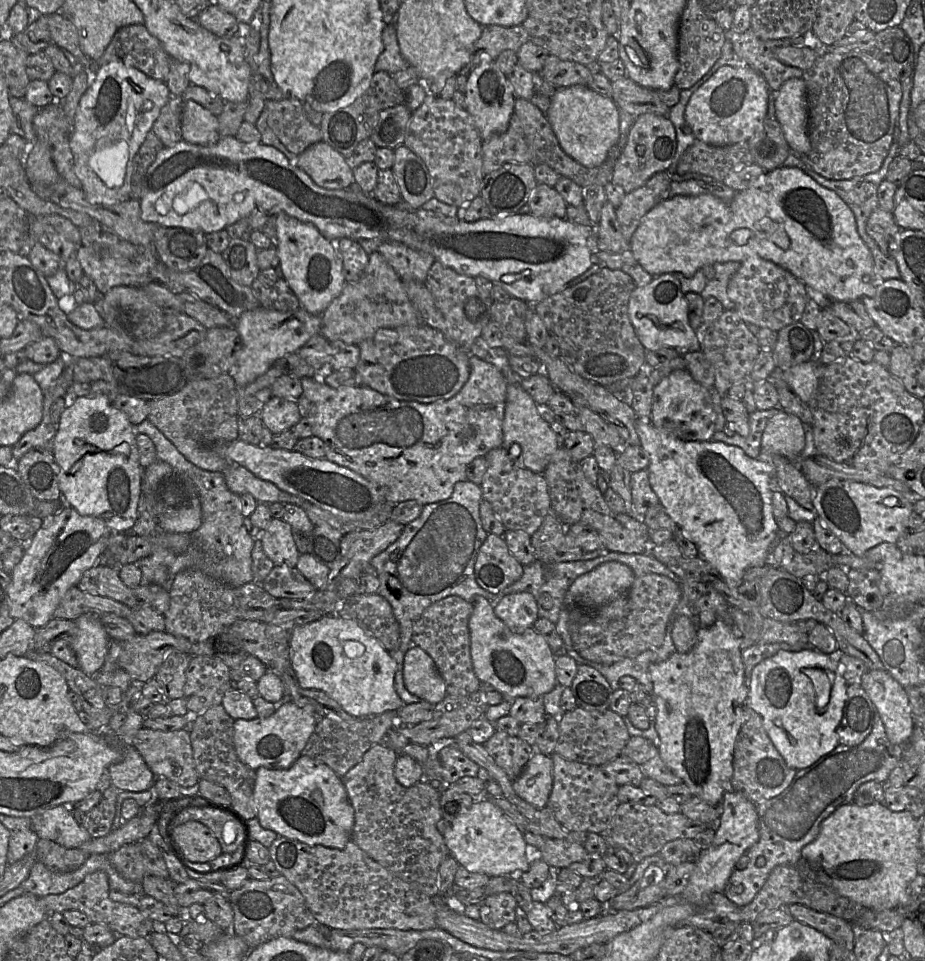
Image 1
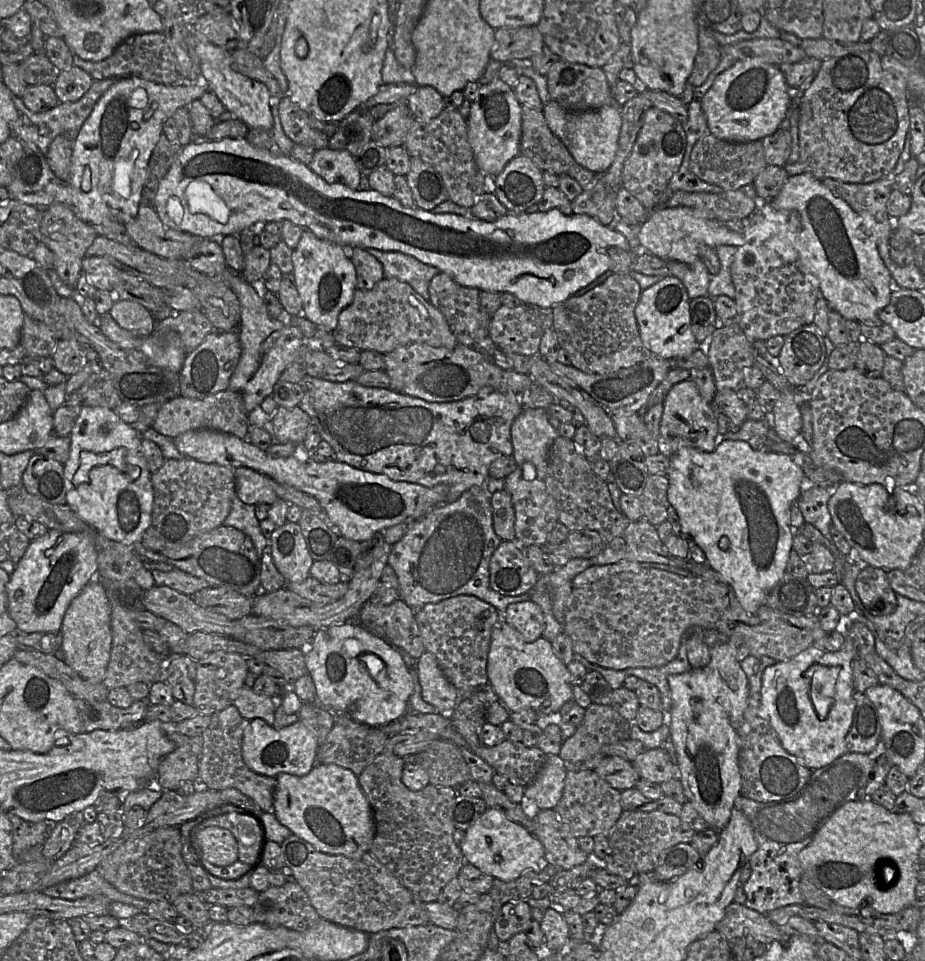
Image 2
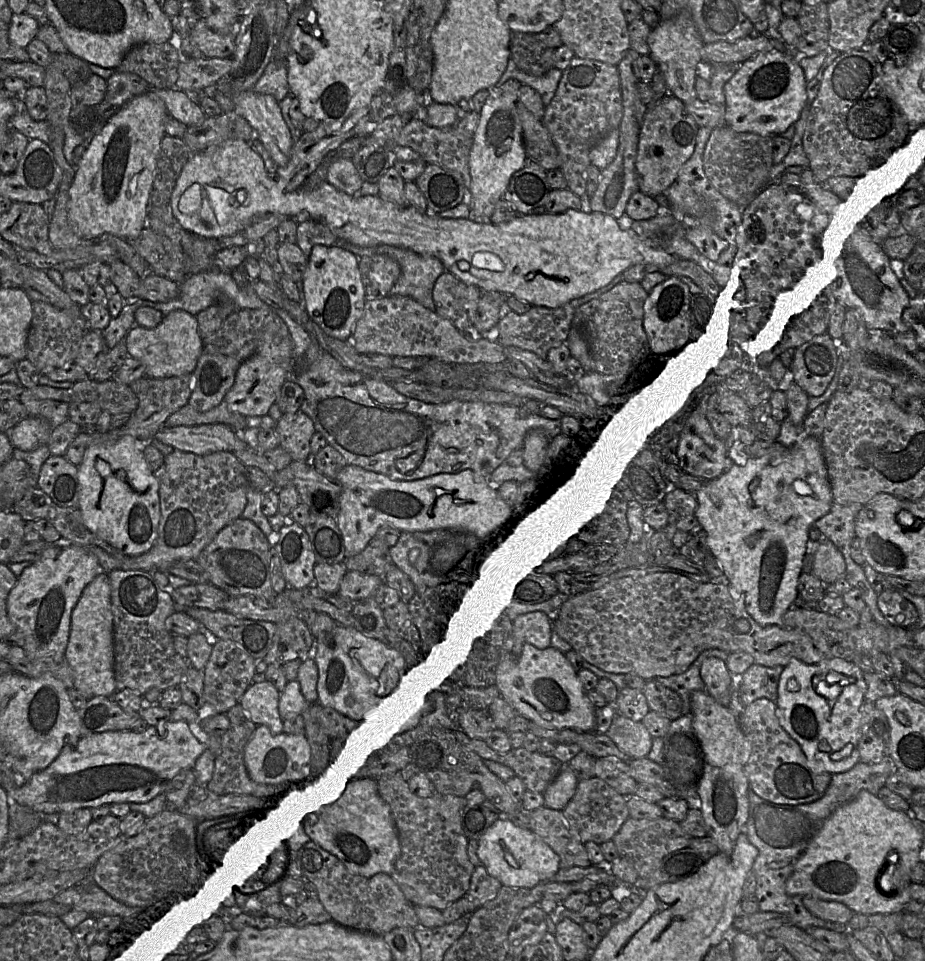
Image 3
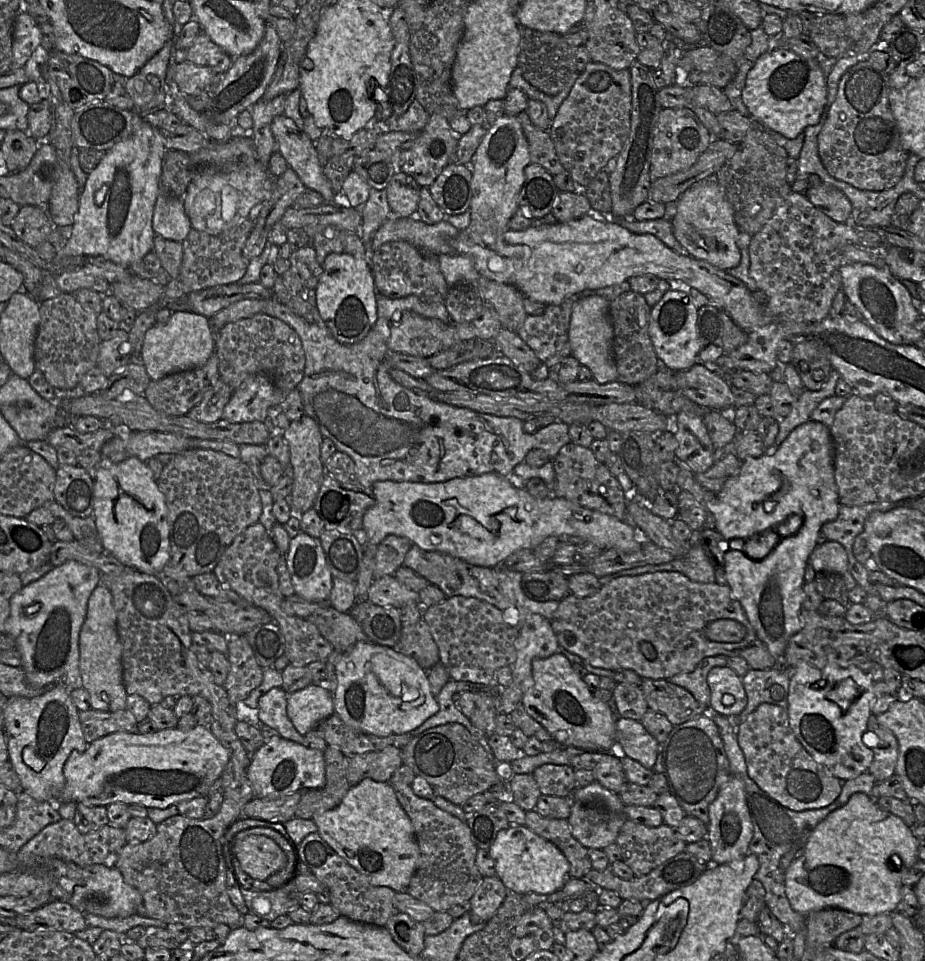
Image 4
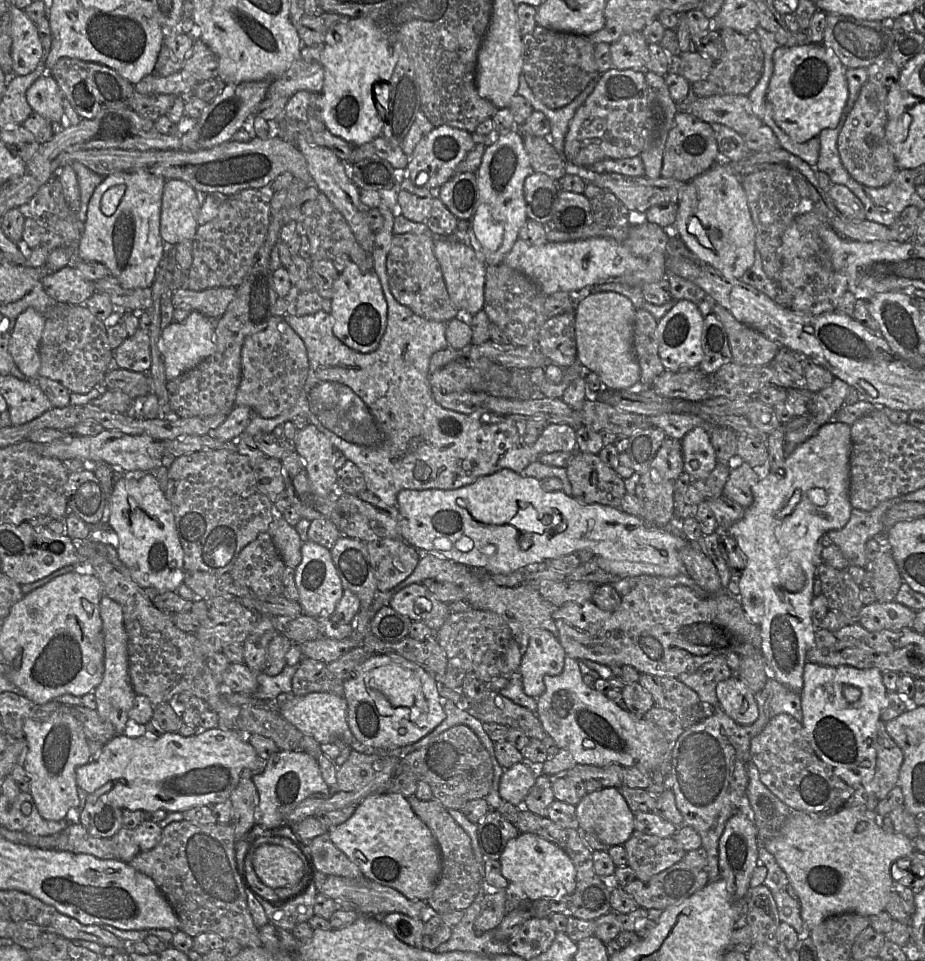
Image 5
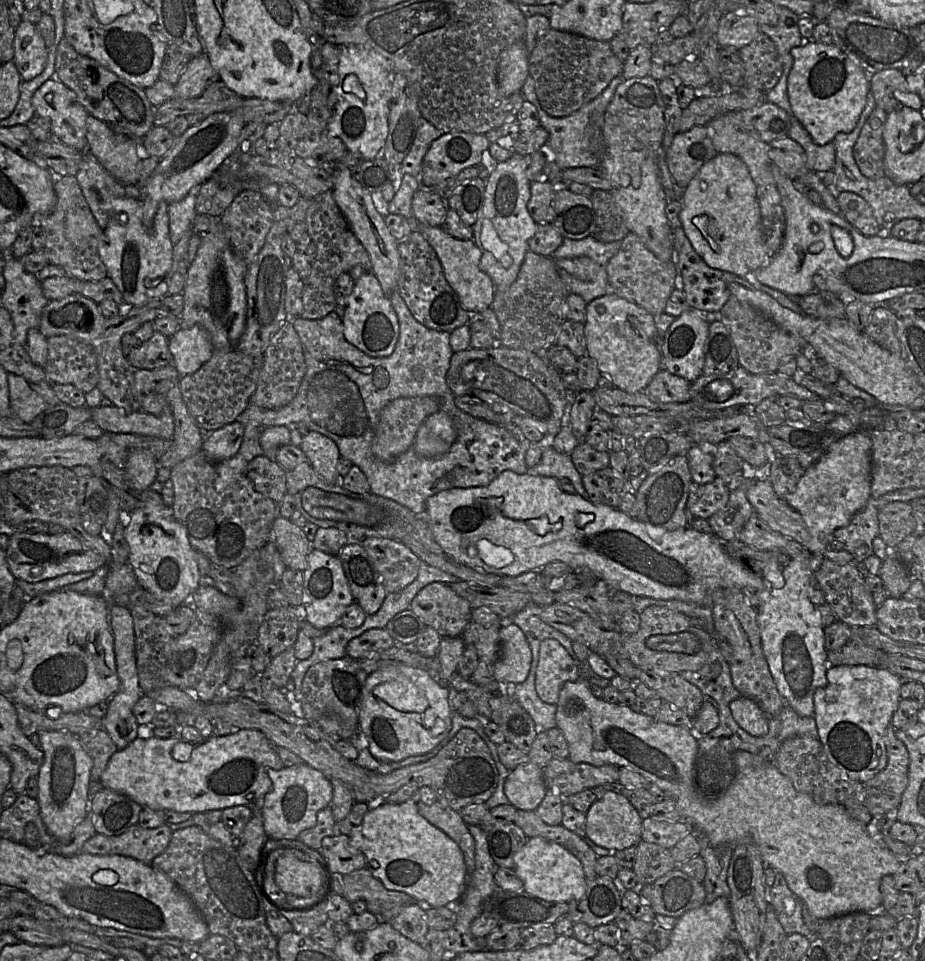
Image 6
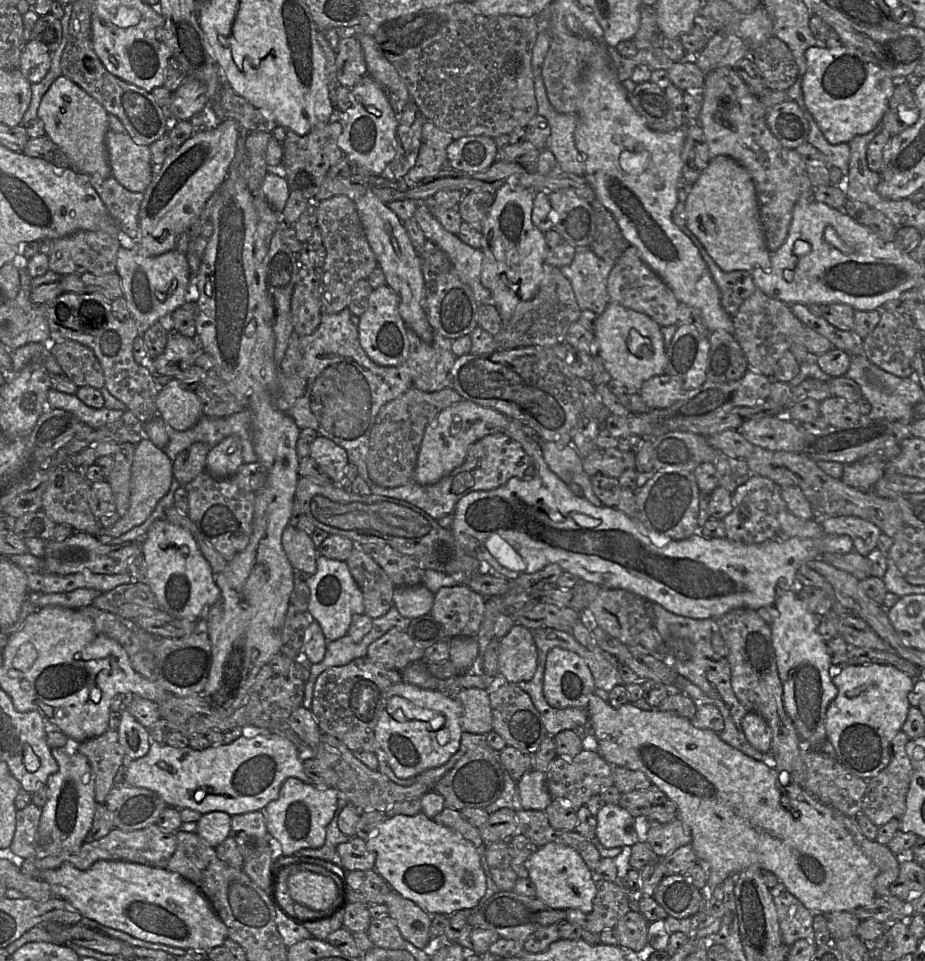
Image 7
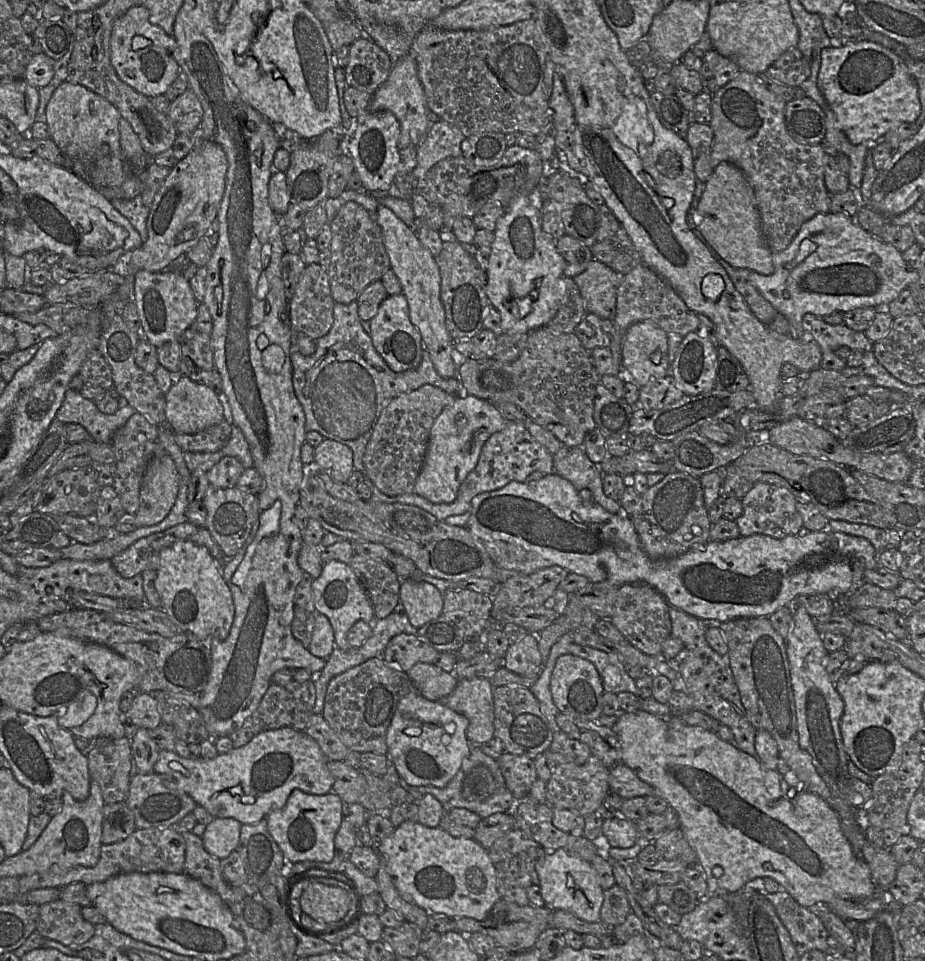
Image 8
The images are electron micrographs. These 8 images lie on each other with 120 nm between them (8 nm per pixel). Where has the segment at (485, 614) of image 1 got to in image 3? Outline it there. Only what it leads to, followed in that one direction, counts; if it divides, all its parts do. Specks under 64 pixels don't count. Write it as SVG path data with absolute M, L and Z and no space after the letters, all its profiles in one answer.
M525 643L519 656L515 656L509 651L502 653L496 666L495 684L500 695L518 714L528 718L538 726L546 729L573 729L582 732L592 732L595 729L596 707L587 698L587 690L585 690L565 655L552 646L538 649L529 643Z

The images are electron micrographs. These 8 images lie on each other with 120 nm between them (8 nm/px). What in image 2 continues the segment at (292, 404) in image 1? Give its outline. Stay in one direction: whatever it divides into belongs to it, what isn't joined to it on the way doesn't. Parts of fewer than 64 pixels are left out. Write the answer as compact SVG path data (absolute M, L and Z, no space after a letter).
M278 406L270 415L276 439L279 442L303 443L311 418L300 407L286 408Z

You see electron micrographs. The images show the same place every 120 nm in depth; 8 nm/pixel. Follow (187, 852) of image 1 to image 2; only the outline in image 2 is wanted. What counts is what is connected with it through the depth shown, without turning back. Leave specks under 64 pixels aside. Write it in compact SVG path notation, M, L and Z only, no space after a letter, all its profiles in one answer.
M214 826L199 828L194 847L204 860L216 866L230 866L238 860L238 841L227 829Z

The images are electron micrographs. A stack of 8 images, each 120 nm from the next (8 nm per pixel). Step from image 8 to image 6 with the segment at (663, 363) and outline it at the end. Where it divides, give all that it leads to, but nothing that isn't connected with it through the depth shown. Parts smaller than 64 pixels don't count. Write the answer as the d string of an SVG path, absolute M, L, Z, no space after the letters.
M608 293L587 303L583 324L587 355L596 361L599 370L609 377L614 388L628 393L641 392L662 369L654 316L636 303Z

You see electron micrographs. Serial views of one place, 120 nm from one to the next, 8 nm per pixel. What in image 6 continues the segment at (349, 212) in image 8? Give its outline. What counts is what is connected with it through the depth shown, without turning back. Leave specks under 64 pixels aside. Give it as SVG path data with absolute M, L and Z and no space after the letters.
M331 190L311 199L305 223L306 231L316 245L317 254L312 262L310 274L306 279L303 279L303 309L300 317L316 320L334 312L337 306L334 293L337 278L342 273L349 272L356 265L362 265L366 270L371 271L372 264L368 252L352 231L348 221L338 207Z

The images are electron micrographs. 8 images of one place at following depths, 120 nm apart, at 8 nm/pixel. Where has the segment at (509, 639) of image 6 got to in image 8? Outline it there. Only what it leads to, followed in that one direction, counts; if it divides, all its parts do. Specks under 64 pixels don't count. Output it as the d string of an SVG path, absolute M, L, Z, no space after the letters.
M527 634L520 641L512 643L504 658L504 667L518 675L540 675L543 661L536 635Z

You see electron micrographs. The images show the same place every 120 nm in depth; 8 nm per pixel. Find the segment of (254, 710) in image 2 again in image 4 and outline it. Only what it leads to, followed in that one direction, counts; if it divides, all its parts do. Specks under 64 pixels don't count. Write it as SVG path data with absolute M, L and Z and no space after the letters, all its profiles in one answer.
M274 687L263 694L258 701L258 718L263 726L276 730L282 738L309 748L305 737L296 730L287 714L288 695L282 687Z

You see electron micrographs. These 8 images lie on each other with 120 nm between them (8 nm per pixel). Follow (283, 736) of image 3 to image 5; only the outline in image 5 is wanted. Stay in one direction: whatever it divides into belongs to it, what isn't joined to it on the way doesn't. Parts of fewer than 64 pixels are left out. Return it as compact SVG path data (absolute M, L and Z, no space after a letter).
M279 750L270 755L260 773L252 775L259 802L255 812L256 824L273 828L286 823L287 815L303 800L317 793L329 793L330 786L322 776L318 762L309 754Z

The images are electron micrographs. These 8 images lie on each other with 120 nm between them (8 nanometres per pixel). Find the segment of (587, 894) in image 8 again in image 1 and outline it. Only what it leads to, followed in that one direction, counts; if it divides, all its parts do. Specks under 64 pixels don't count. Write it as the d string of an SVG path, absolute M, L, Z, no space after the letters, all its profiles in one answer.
M484 800L474 803L469 810L450 823L443 837L449 850L460 866L469 872L484 873L489 877L516 876L529 869L532 850L523 833L495 804Z

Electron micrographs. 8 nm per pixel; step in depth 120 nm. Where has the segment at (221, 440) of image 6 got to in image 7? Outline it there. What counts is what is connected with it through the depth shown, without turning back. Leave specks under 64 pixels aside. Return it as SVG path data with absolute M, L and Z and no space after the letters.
M231 435L211 448L206 457L209 473L217 478L231 477L244 463L241 440Z

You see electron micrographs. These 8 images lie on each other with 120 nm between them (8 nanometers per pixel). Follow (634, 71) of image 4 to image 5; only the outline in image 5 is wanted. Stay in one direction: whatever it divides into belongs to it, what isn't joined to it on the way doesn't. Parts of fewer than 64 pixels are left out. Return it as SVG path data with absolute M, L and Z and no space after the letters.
M644 71L647 85L647 119L644 123L644 148L639 155L644 165L644 176L649 179L661 177L664 146L679 110L672 99L664 76Z

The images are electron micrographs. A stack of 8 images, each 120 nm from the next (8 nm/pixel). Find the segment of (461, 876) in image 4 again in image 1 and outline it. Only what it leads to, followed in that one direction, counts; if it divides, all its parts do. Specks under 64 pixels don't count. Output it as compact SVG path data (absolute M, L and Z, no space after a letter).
M377 744L364 754L357 765L341 777L355 812L355 823L351 839L373 860L392 874L414 884L434 899L439 896L439 866L449 855L444 837L437 829L438 821L443 818L440 808L441 792L424 781L411 787L401 785L397 781L394 772L398 756L399 752L385 745Z

